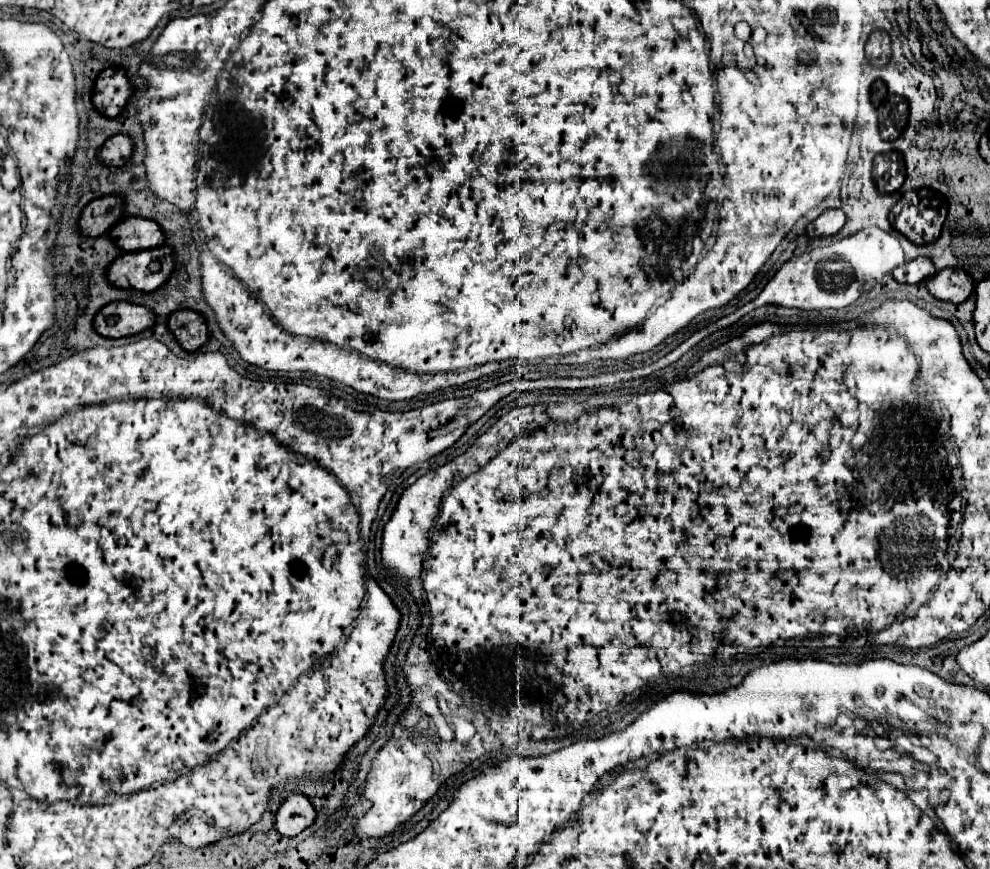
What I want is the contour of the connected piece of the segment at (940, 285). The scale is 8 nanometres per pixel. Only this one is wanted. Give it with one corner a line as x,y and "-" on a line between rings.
944,268
926,280
926,288
936,300
962,304
972,294
974,280
960,268

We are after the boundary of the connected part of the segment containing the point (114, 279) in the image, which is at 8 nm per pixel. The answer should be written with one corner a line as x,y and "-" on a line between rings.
150,248
124,252
108,266
108,280
116,288
136,288
152,292
160,288
174,268
172,248

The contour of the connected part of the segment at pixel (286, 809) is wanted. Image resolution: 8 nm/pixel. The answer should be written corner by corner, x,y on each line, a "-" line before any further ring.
290,794
276,814
276,830
282,836
292,838
302,830
310,828
314,820
316,820
316,810
312,802
302,794

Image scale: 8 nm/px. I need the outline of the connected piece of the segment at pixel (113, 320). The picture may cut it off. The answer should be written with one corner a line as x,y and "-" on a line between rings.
108,302
94,316
94,330
104,338
134,336
154,324
152,312
130,302

